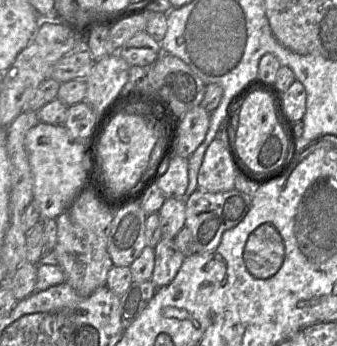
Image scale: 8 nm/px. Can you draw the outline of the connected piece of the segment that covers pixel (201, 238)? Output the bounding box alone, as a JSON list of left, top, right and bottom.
[186,189,251,253]

